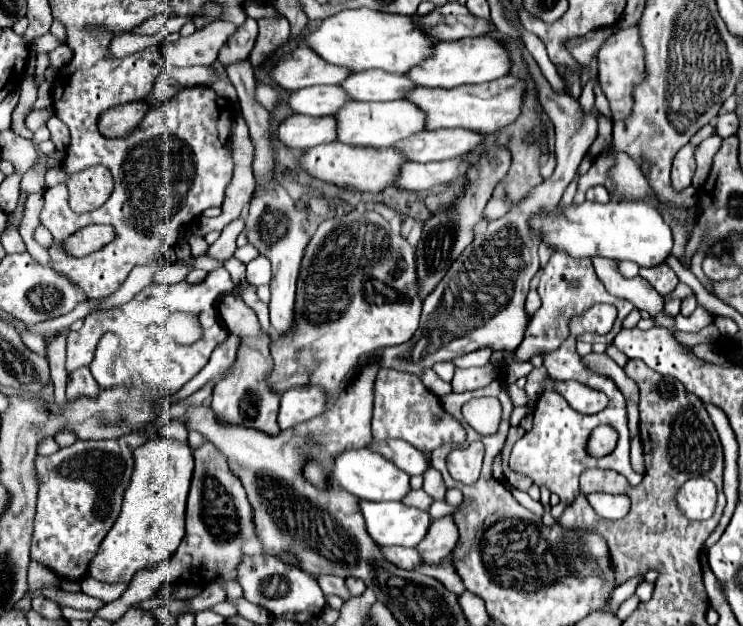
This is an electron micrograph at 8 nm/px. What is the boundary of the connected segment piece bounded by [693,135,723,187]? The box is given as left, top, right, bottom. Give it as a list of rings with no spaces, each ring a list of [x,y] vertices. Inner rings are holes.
[[[711,135],[707,137],[705,141],[701,141],[695,149],[695,163],[697,163],[697,171],[695,171],[695,177],[693,177],[693,187],[701,187],[703,181],[707,179],[709,175],[709,169],[711,169],[711,159],[715,157],[715,153],[719,151],[719,145],[721,145],[721,137],[717,135]]]

